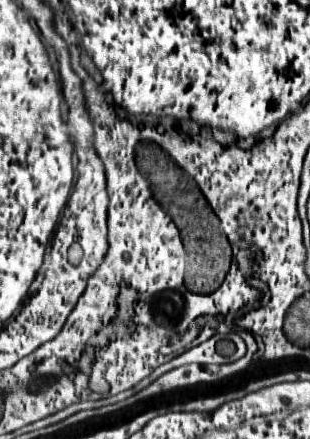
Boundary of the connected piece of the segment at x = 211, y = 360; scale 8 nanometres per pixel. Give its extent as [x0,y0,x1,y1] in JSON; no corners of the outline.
[150,334,229,384]

